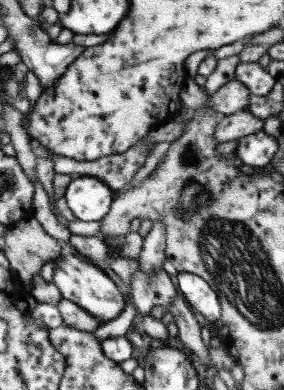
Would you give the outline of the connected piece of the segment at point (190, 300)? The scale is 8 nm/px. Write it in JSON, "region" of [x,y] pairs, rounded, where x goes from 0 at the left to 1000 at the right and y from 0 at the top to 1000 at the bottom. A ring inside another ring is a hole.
{"region":[[[665,697],[627,700],[616,715],[623,715],[623,746],[669,792],[750,828],[771,813],[775,787],[764,756],[739,731],[711,710]]]}

